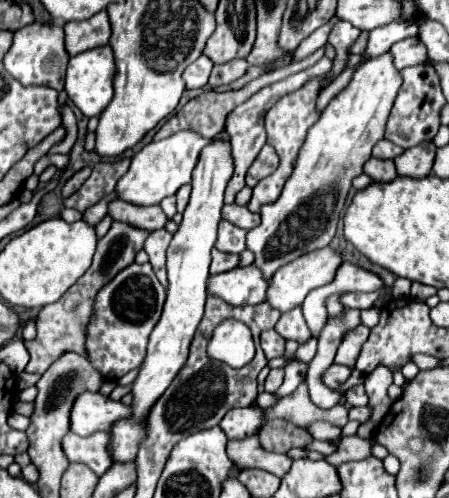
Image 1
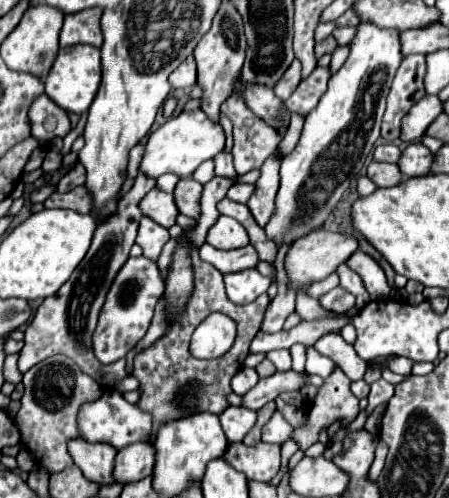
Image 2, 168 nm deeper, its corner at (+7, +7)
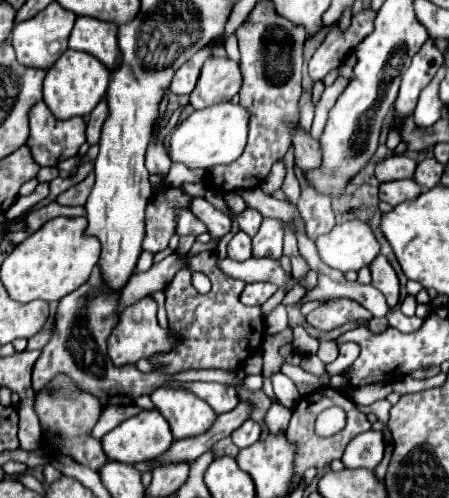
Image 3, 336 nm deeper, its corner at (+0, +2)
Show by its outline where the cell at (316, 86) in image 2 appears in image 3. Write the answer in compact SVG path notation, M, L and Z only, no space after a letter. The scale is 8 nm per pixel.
M294 164L295 175L302 186L302 196L296 204L304 226L306 226L306 236L310 240L316 240L320 234L326 234L334 228L334 212L330 208L330 198L316 194L310 186L304 184L304 177L301 169Z

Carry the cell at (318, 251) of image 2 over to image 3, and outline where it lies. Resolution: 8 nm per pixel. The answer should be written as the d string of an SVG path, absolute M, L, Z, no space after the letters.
M360 220L334 226L332 232L316 240L316 248L322 262L340 272L360 270L368 266L380 252L372 230Z

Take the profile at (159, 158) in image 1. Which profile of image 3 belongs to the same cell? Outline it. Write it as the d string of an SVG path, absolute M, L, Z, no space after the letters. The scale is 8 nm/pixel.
M230 102L216 104L210 106L208 110L200 110L200 112L196 110L176 126L170 138L168 156L172 162L180 162L190 170L198 170L198 168L210 170L212 166L234 162L246 146L246 136L248 136L248 112L238 104L230 104Z

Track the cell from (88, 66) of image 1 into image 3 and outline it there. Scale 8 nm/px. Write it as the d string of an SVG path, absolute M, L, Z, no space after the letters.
M66 50L44 78L44 102L48 104L50 112L60 120L68 120L74 116L88 116L106 94L108 74L110 70L94 56L86 52Z

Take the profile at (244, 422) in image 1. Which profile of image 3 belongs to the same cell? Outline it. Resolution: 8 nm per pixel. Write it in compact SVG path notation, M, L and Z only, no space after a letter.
M248 420L248 422L244 422L244 426L240 426L232 432L232 442L238 448L248 448L258 440L258 436L260 436L260 424Z

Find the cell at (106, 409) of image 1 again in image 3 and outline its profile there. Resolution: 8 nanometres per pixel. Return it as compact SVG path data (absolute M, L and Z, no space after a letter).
M142 412L128 420L124 420L120 426L110 430L106 436L102 436L102 448L110 460L136 464L150 458L156 458L172 444L172 432L168 430L168 422L160 412Z

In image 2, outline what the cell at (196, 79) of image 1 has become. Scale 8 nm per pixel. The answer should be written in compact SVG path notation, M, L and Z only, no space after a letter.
M189 55L189 57L169 75L169 83L171 83L175 89L193 87L193 85L197 83L197 71L195 71L194 57Z

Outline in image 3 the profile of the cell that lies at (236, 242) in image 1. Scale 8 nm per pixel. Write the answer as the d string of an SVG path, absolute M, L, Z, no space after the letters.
M238 230L228 242L228 258L232 260L248 260L252 256L252 238Z

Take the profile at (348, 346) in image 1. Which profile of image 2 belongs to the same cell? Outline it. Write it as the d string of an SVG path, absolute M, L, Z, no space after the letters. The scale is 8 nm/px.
M337 367L333 371L333 375L329 375L323 385L317 389L317 395L313 397L313 401L307 405L307 421L301 427L295 427L291 433L291 439L299 445L299 449L307 449L313 443L319 441L319 433L323 429L329 429L335 421L341 421L341 427L347 427L357 415L359 415L359 399L351 393L349 389L351 381L349 377L345 377L345 373Z

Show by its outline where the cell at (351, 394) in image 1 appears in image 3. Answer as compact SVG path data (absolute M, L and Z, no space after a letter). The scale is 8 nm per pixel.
M368 384L368 386L354 388L354 390L350 392L350 398L352 398L356 404L370 406L370 404L374 404L376 400L384 400L390 392L392 392L392 386L390 386L390 384Z

